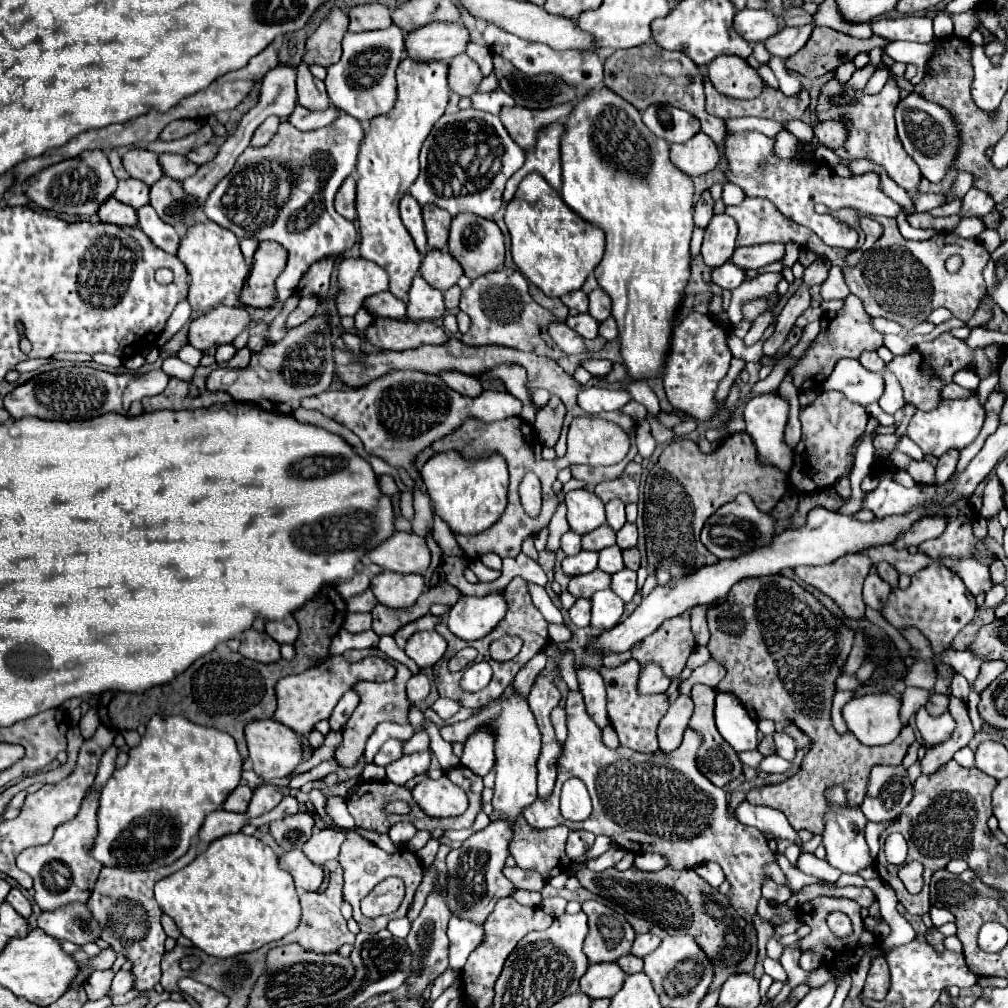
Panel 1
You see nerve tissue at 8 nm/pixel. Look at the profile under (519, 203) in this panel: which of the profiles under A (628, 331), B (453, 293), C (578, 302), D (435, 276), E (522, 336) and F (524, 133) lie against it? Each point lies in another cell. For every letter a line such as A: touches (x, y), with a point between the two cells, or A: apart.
A: touches (589, 223)
B: apart
C: touches (570, 291)
D: apart
E: touches (523, 275)
F: apart

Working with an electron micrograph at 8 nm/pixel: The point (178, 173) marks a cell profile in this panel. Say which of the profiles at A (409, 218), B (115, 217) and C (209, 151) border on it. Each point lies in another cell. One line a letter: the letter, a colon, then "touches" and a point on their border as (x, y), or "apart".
A: apart
B: apart
C: touches (191, 160)

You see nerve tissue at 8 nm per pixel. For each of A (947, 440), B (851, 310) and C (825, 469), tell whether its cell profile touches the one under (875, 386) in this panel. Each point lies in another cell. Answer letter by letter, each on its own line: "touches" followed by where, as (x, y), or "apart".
A: apart
B: touches (833, 368)
C: touches (844, 396)

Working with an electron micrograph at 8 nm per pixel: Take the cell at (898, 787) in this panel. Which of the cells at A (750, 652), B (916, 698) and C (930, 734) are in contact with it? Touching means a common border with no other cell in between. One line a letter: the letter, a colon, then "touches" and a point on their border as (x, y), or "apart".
A: touches (869, 774)
B: apart
C: apart

